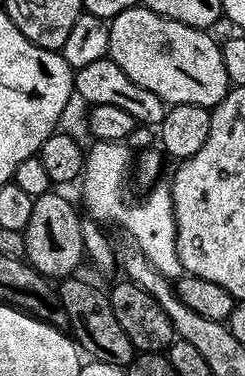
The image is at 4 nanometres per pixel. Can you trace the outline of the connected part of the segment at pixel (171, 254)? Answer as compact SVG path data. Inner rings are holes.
M94 141L86 153L86 164L82 170L82 201L90 212L89 220L94 223L105 223L107 226L118 224L130 232L133 244L167 279L183 276L184 270L178 252L174 246L176 223L174 222L174 204L169 184L158 183L149 190L143 201L134 201L131 205L122 202L122 180L126 177L126 164L131 164L132 153L120 141Z

